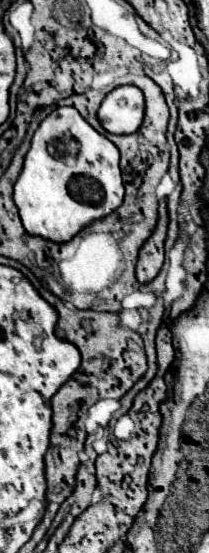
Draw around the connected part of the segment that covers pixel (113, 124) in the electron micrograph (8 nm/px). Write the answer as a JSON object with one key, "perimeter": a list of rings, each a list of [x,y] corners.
{"perimeter":[[[133,85],[117,87],[101,103],[101,125],[109,133],[129,135],[141,127],[143,113],[143,93]]]}

